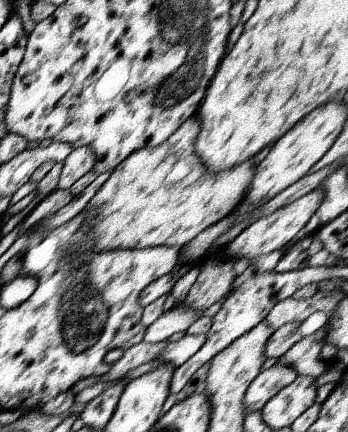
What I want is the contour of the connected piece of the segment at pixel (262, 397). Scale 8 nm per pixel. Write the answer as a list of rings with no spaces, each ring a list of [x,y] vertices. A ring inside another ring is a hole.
[[[277,361],[269,369],[261,371],[247,388],[243,402],[244,411],[253,412],[262,409],[268,400],[271,400],[277,392],[291,384],[299,375],[288,364]]]

